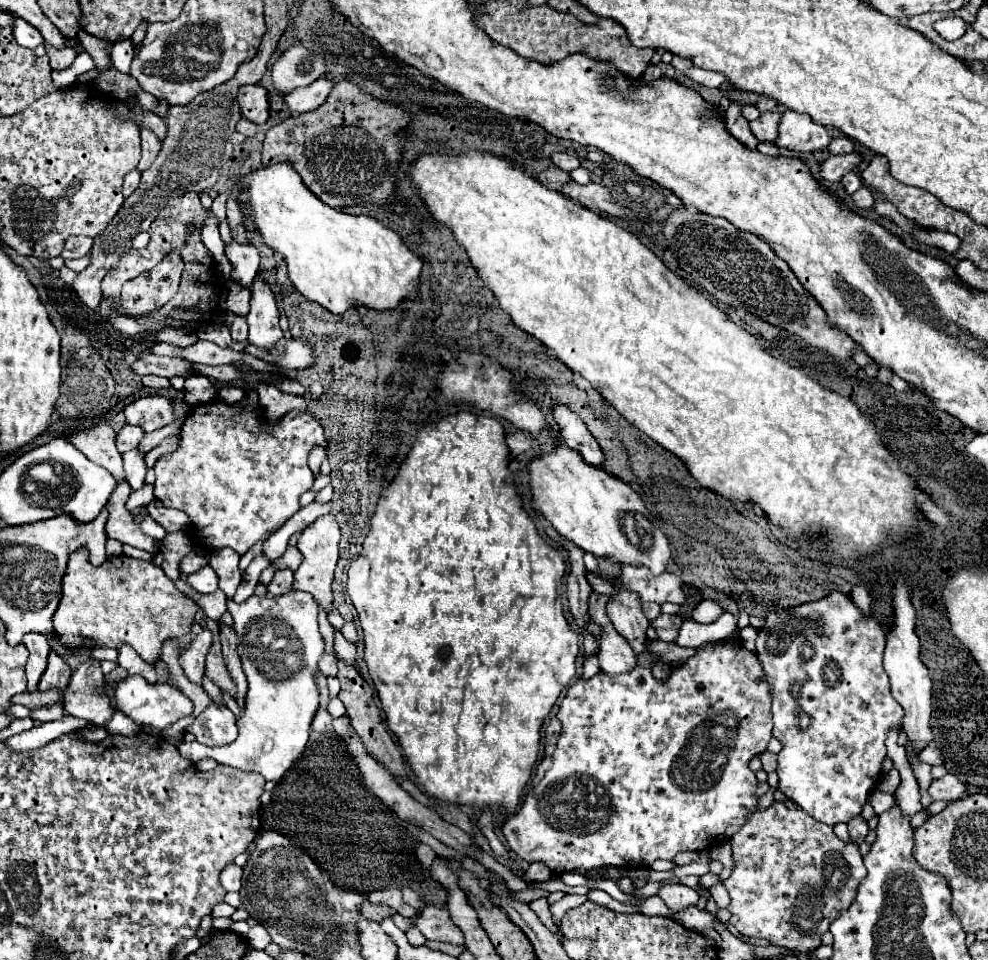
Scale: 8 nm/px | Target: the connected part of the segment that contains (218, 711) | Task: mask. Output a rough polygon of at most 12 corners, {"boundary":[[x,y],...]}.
{"boundary":[[211,703],[189,733],[207,747],[237,739],[235,715]]}

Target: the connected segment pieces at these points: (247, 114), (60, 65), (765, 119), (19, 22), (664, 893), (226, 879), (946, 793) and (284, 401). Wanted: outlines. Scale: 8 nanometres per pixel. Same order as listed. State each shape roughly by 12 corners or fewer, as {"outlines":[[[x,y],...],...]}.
{"outlines":[[[263,85],[239,87],[237,101],[245,119],[269,119],[269,91]],[[45,43],[53,69],[65,69],[73,63],[73,47],[51,47]],[[761,113],[749,123],[759,141],[777,137],[779,113]],[[13,17],[17,43],[35,49],[43,43],[39,31],[25,19]],[[665,883],[659,897],[671,911],[695,907],[695,889]],[[229,865],[221,873],[225,891],[241,889],[241,867]],[[945,775],[929,787],[933,801],[963,797],[965,785]],[[269,381],[257,385],[259,403],[269,421],[307,407],[299,395],[283,393]]]}

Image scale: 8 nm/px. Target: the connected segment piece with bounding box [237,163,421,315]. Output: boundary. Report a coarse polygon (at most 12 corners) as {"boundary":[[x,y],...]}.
{"boundary":[[291,163],[239,177],[263,241],[333,315],[419,301],[421,259]]}

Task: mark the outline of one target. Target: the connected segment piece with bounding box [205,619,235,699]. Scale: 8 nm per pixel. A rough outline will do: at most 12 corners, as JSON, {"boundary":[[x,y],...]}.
{"boundary":[[205,619],[213,633],[207,677],[235,699],[235,683],[221,657],[219,623]]}

